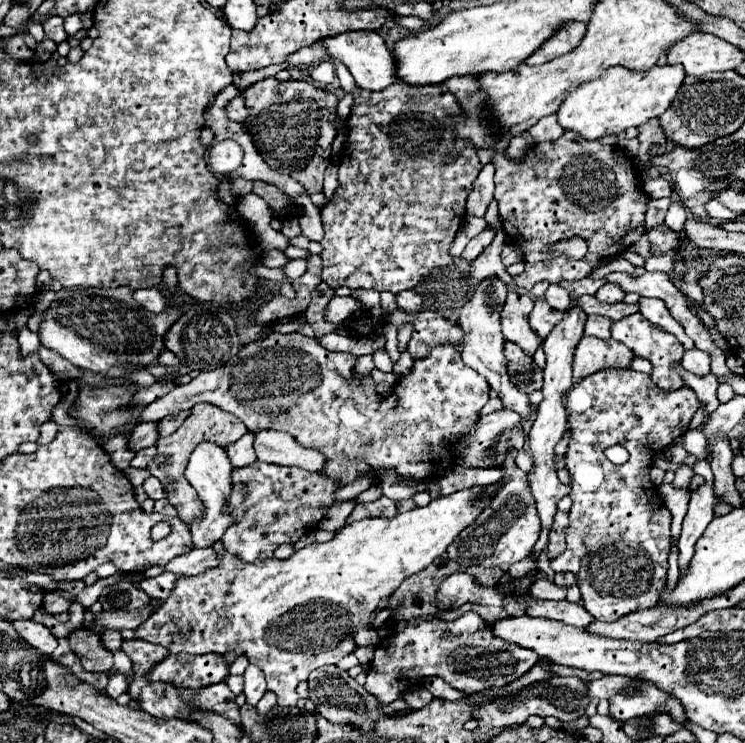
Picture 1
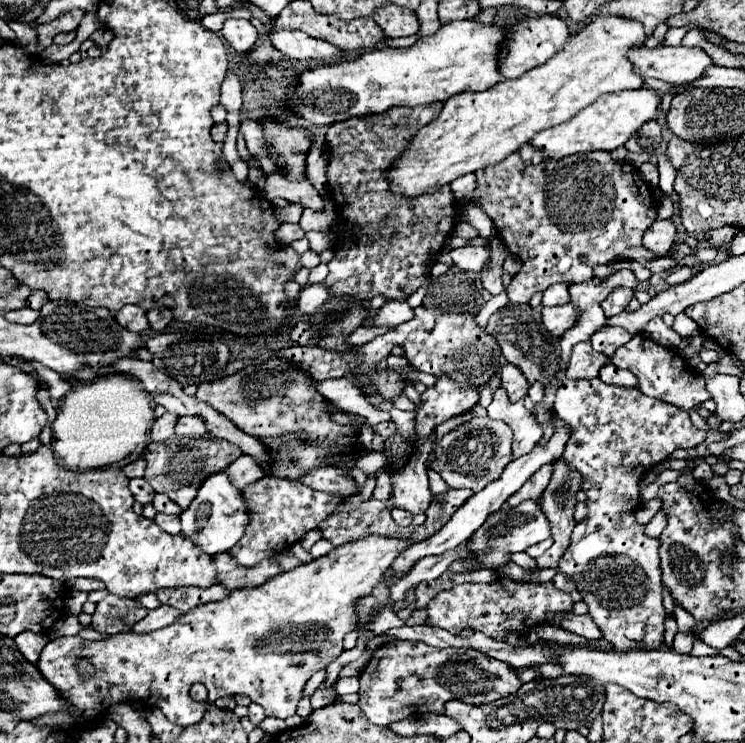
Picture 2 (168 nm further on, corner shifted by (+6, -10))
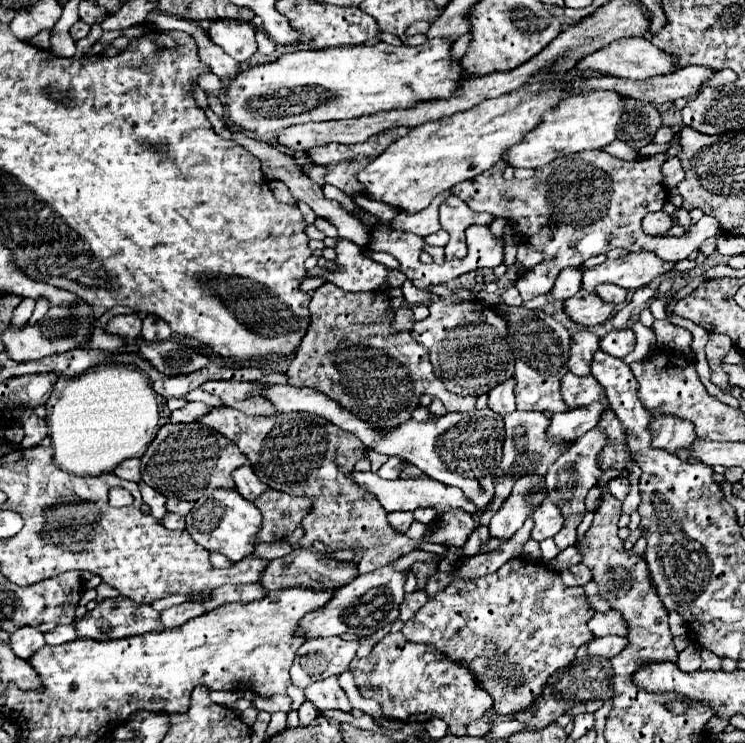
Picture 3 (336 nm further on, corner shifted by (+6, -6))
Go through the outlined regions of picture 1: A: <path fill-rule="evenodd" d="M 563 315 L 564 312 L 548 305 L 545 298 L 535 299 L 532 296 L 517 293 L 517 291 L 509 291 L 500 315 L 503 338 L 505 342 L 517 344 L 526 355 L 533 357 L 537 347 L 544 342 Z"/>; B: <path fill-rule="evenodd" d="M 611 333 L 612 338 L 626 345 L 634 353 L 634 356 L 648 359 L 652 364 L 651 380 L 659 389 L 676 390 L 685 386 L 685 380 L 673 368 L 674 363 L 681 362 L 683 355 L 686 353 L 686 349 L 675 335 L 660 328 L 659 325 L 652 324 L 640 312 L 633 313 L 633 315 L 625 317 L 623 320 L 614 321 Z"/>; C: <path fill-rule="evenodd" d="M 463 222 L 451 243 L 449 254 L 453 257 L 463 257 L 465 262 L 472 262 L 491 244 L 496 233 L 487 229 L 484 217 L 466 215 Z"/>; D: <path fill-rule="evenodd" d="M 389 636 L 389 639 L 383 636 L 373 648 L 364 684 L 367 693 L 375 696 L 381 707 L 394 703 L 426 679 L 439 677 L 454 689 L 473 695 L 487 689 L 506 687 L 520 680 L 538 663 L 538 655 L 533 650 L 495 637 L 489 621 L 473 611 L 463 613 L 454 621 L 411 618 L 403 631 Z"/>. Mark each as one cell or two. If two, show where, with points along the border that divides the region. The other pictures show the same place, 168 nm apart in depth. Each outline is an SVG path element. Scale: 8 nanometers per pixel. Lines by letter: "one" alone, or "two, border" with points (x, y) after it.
A: two, border (535, 299), (529, 316), (529, 324), (534, 332), (543, 339)
B: one
C: two, border (486, 229), (481, 230), (466, 244), (460, 256)
D: one

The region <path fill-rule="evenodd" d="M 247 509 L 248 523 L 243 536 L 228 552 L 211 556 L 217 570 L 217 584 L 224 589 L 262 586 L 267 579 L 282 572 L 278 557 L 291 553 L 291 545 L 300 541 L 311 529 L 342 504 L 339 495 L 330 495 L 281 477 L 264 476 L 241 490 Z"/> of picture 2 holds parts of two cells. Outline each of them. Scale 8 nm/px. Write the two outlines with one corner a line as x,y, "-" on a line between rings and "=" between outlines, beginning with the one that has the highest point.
264,476
256,483
241,490
247,509
248,523
243,536
228,555
241,566
256,567
263,559
278,558
291,553
291,545
300,541
311,529
318,528
322,521
342,504
339,495
330,495
311,489
300,483
281,477
=
228,552
211,556
217,570
217,584
224,589
262,586
267,579
282,572
278,558
263,559
256,567
238,564

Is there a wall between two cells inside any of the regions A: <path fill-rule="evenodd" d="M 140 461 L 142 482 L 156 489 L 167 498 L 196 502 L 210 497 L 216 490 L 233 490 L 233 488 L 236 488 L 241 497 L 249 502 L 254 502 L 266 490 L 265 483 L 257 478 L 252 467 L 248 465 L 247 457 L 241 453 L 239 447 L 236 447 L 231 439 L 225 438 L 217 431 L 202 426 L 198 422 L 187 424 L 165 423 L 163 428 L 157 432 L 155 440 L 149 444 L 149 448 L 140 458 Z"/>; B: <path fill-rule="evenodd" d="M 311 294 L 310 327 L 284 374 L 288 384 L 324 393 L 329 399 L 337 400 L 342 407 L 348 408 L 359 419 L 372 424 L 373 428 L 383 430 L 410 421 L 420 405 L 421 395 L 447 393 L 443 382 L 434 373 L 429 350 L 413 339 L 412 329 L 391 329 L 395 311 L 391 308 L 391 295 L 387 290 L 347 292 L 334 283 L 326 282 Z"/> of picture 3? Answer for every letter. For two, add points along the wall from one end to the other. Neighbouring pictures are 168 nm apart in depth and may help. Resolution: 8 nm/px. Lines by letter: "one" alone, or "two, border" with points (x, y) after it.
A: two, border (247, 465), (243, 464), (231, 473), (236, 487)
B: one

